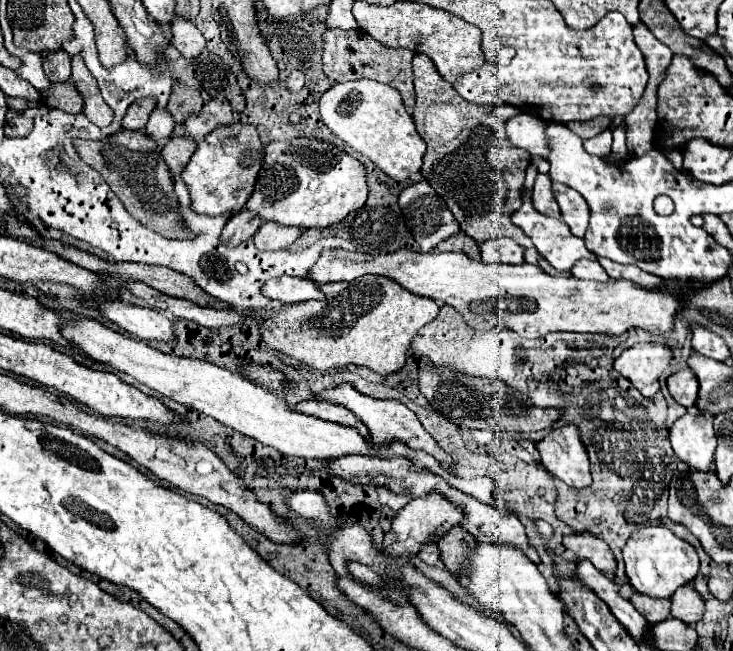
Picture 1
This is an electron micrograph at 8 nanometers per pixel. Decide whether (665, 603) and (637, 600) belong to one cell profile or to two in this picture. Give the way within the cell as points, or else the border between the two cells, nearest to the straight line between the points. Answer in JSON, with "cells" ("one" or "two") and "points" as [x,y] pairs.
{"cells":"one","points":[[649,607]]}

